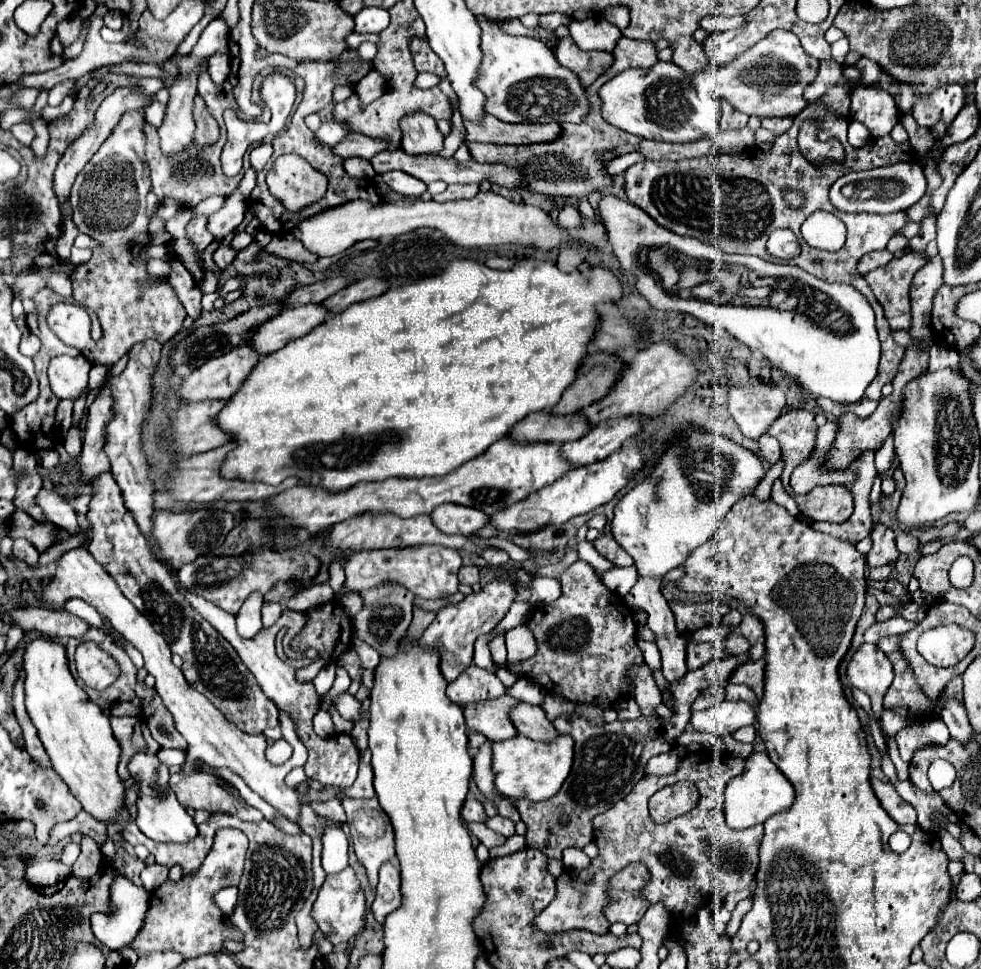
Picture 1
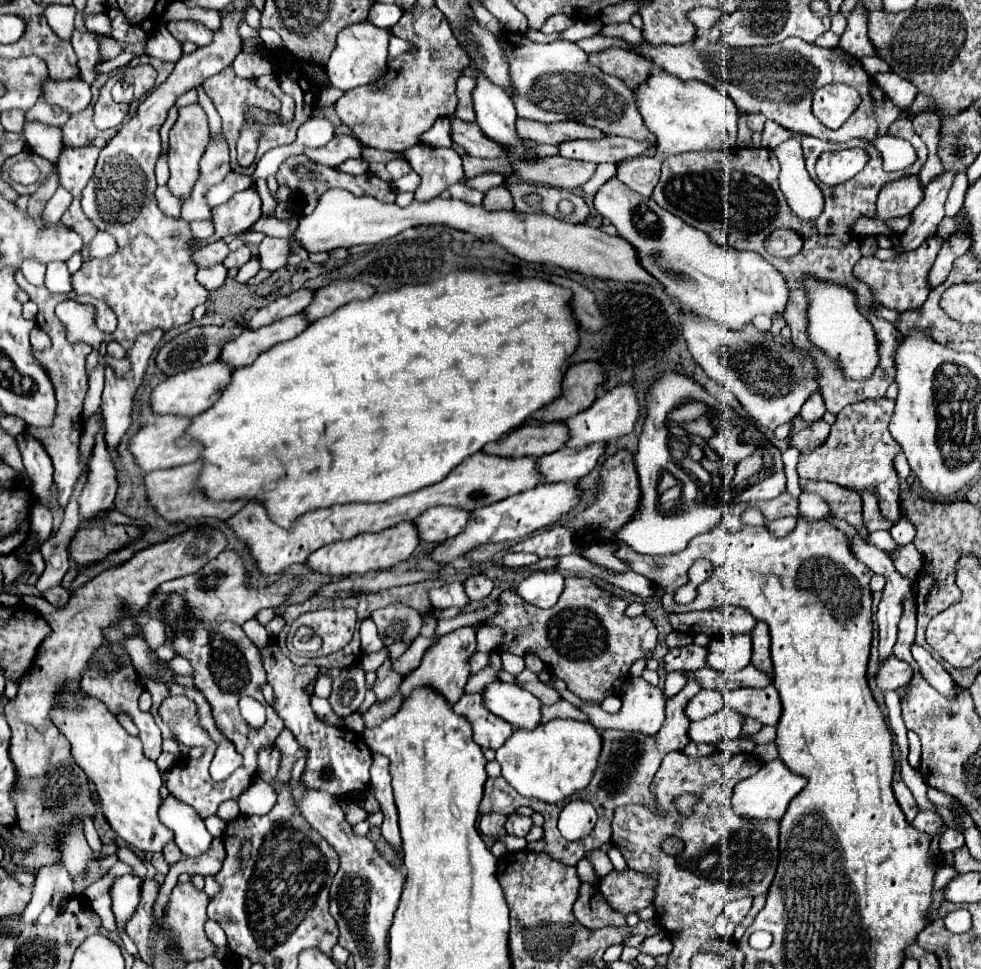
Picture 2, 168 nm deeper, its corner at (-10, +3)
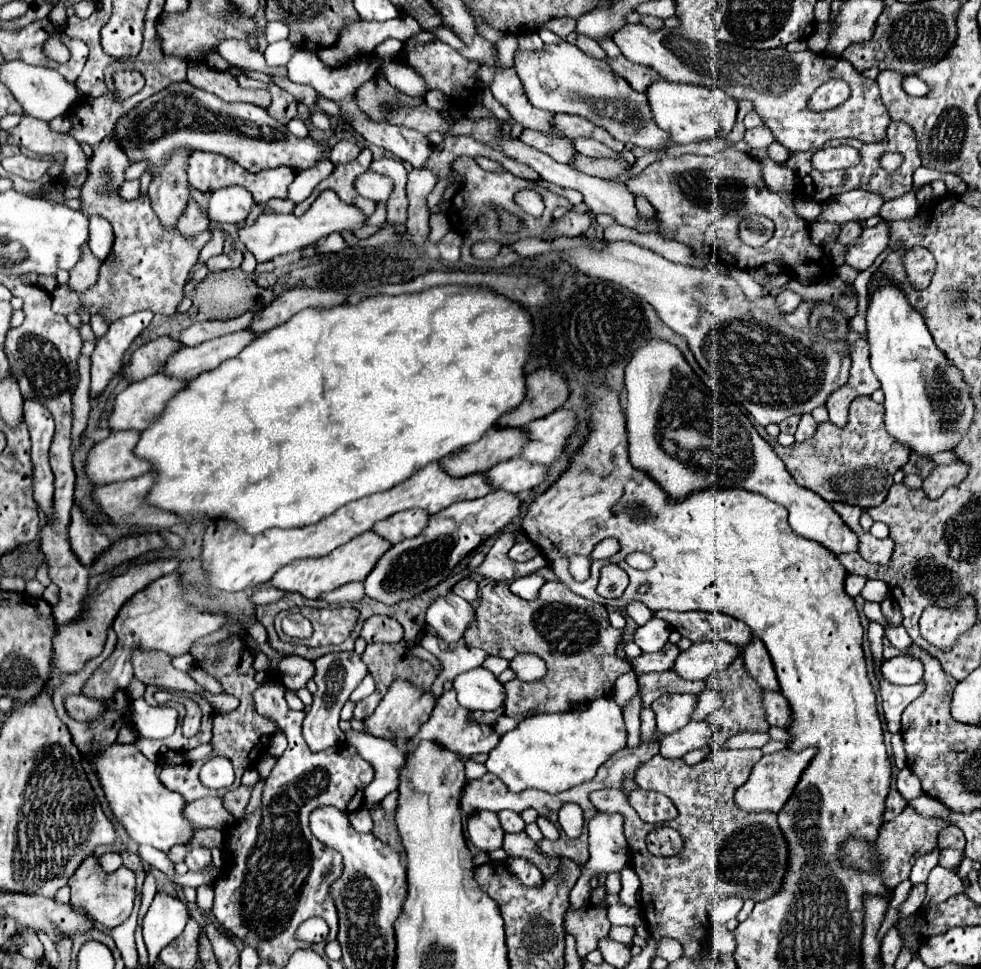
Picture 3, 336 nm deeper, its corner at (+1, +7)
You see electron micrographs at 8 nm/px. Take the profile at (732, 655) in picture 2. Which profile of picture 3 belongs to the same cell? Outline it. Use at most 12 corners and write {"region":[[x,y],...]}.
{"region":[[700,642],[676,658],[684,680],[704,680],[738,654],[730,642]]}

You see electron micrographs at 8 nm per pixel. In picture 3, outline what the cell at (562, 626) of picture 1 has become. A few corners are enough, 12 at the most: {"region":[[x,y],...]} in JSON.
{"region":[[546,584],[532,602],[484,586],[466,646],[534,652],[512,718],[610,696],[630,670],[602,604]]}

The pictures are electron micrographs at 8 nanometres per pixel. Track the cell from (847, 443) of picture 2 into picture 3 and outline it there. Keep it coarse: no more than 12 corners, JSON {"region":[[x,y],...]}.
{"region":[[862,396],[848,428],[774,444],[798,486],[878,506],[910,448]]}

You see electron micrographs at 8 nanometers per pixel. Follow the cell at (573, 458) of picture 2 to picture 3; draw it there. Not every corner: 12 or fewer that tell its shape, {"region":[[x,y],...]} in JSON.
{"region":[[512,458],[488,470],[492,490],[522,494],[544,480],[546,466]]}

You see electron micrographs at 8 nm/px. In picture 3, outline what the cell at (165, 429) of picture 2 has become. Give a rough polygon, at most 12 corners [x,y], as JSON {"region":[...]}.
{"region":[[140,432],[98,442],[84,460],[94,486],[138,478],[150,464],[134,456]]}

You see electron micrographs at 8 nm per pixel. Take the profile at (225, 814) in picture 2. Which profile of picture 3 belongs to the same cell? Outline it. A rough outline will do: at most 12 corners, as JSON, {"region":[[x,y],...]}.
{"region":[[238,786],[224,796],[226,810],[236,818],[246,818],[252,786]]}

